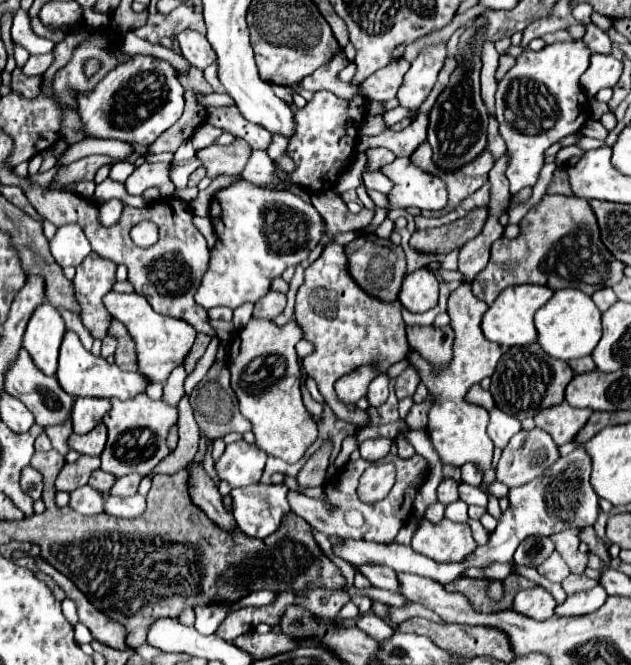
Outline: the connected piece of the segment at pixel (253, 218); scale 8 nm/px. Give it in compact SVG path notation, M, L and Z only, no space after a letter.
M236 180L212 196L210 222L214 226L216 244L210 250L210 262L202 278L202 284L194 294L194 300L206 310L214 306L238 308L246 302L256 304L262 296L270 292L272 280L282 276L282 272L288 266L298 266L300 262L304 262L310 256L310 252L320 244L326 232L320 212L310 202L302 200L290 190L276 190L276 188L270 190L246 180Z

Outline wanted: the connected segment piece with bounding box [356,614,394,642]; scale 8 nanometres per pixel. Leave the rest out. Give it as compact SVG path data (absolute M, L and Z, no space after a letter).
M374 614L360 616L358 622L356 622L356 626L358 626L360 630L364 630L368 636L372 636L376 642L380 642L382 638L390 638L390 634L394 634L392 628L386 626L386 624L384 624L380 618L376 618Z

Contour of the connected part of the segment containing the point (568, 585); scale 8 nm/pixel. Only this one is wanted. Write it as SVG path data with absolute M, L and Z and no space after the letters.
M570 574L568 578L564 578L562 582L562 588L566 594L576 594L576 592L582 592L582 590L590 590L594 588L598 582L584 576L584 574Z

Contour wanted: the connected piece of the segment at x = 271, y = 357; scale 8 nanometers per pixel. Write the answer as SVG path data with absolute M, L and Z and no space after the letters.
M252 318L232 342L228 366L232 374L232 390L240 402L240 412L252 422L258 448L290 464L298 462L318 438L318 424L302 404L298 388L300 364L294 346L300 338L300 326L294 320L286 326L276 326L270 320Z

